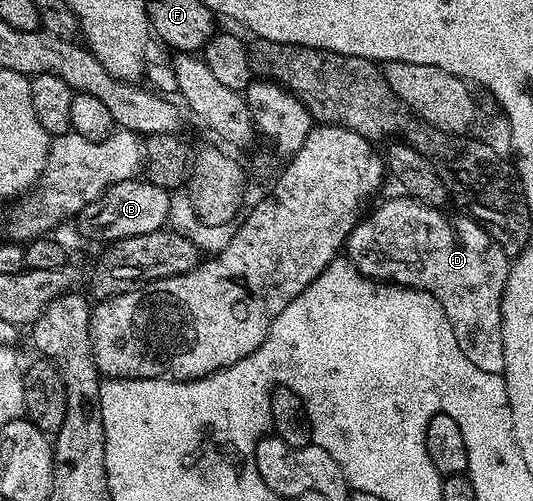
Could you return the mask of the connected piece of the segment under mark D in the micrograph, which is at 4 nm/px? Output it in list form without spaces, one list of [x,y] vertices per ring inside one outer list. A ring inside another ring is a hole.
[[[410,197],[402,198],[387,199],[371,216],[368,214],[360,218],[347,239],[346,258],[350,259],[351,264],[365,277],[377,279],[380,283],[393,283],[400,287],[427,291],[437,297],[441,309],[445,309],[449,317],[451,328],[457,337],[457,345],[461,345],[461,353],[465,353],[465,357],[469,357],[469,361],[473,361],[477,369],[502,375],[505,369],[505,349],[501,305],[507,274],[511,271],[508,252],[478,219],[462,217],[463,219],[454,223],[446,215],[446,210]]]

